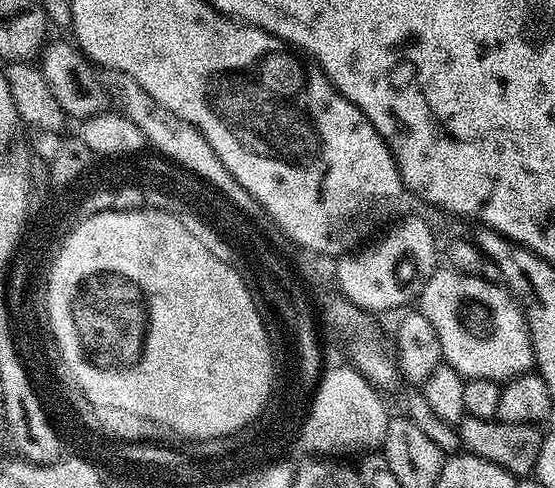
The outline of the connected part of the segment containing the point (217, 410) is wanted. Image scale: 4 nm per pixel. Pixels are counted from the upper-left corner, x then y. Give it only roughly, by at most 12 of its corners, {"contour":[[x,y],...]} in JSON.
{"contour":[[101,211],[46,316],[94,407],[205,441],[274,385],[236,269]]}

